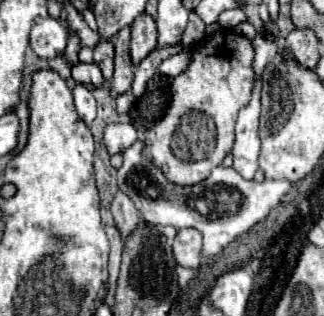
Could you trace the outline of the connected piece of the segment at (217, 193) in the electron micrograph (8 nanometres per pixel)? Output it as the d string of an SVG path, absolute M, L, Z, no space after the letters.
M136 140L124 150L124 164L118 170L118 188L132 198L142 218L150 224L174 226L174 228L196 228L202 232L202 256L216 256L236 236L250 230L256 222L268 216L278 206L282 196L290 190L286 180L244 180L234 168L216 166L212 174L194 184L178 186L166 180L164 172L144 154L146 142Z

